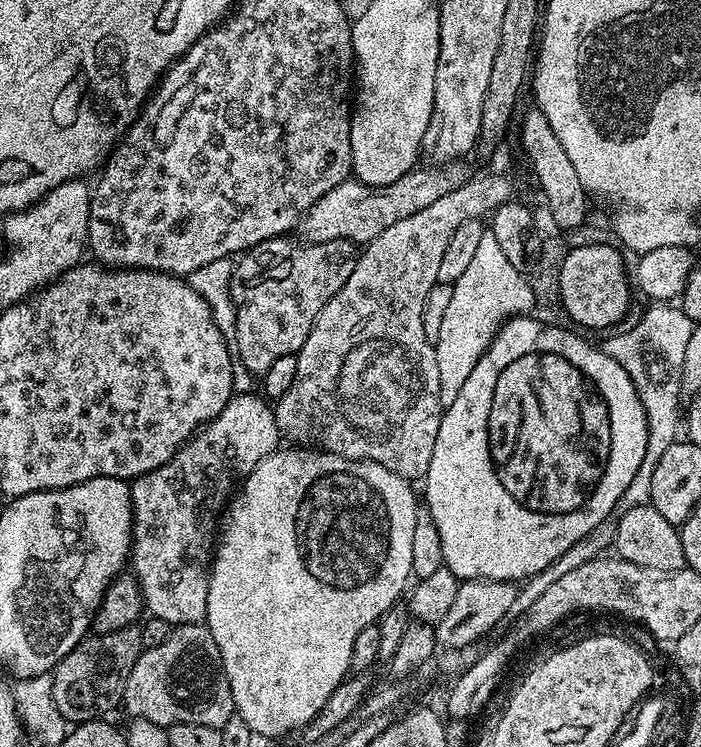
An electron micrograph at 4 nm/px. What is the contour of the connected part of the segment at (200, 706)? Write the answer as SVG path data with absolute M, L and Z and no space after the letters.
M207 623L177 624L164 642L153 649L144 649L138 662L134 662L134 670L130 670L122 708L129 712L129 717L145 719L163 726L178 722L202 722L202 726L223 729L224 724L230 722L234 715L236 704L232 701L230 682L220 661L218 642L214 642L214 634L210 634Z

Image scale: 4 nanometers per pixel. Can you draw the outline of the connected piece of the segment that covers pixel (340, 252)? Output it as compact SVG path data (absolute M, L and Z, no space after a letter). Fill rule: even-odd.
M275 236L273 240L264 240L261 244L254 245L235 261L232 270L230 294L232 305L236 308L234 352L238 357L239 367L245 368L256 378L263 377L264 372L270 370L274 362L278 362L278 358L295 356L299 352L318 314L322 314L322 306L326 306L326 302L330 302L330 298L334 298L334 294L338 294L338 290L346 286L346 278L354 274L358 248L351 240L309 244L299 239L288 239L292 238Z

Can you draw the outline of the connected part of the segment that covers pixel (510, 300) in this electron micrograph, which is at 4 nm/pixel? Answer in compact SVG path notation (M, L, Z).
M485 230L476 248L474 259L470 261L470 267L463 272L462 278L458 278L452 285L450 306L446 314L442 314L442 330L438 330L438 338L434 341L438 358L440 400L445 406L454 402L454 398L458 398L458 390L462 390L466 378L470 378L470 370L474 370L478 358L482 358L482 354L488 349L500 325L506 320L511 320L513 316L531 313L532 306L534 307L536 303L529 277L521 269L514 267L510 263L510 258L506 258L506 254L502 254L502 246L498 246L498 238L494 238L492 231Z

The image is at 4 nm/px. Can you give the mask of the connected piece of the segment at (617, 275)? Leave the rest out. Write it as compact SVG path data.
M615 243L569 247L561 264L559 303L564 304L565 314L574 323L584 328L612 330L628 312L628 303L632 300L628 282L630 286L630 275L623 262L623 254Z

